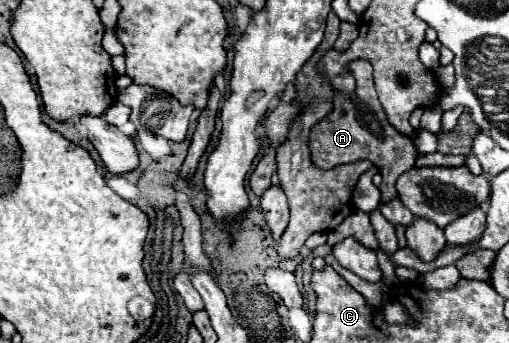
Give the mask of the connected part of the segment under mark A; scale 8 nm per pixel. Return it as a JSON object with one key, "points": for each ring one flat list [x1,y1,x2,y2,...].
{"points":[[367,59,355,61,355,81,357,81,357,91,353,99,345,99,345,97,339,97,339,93,335,93,333,111,311,133,311,139,309,139,311,159,319,169,331,169,341,163,351,163,353,159,369,159,381,171,383,201,393,199,397,197,397,191,395,191,397,177,409,171,417,161,417,147,409,137,399,133,385,119,385,111,377,99,377,91,373,83,373,67]]}

